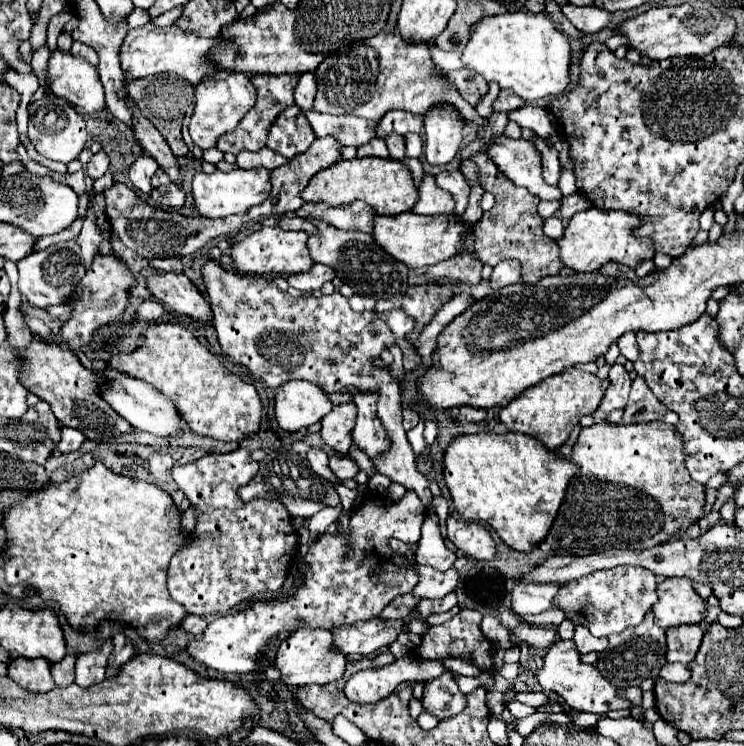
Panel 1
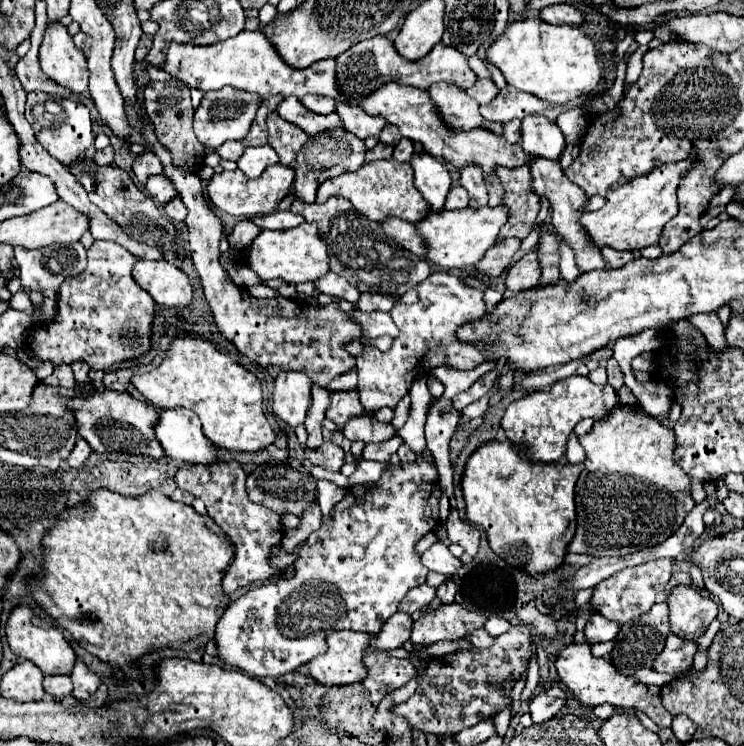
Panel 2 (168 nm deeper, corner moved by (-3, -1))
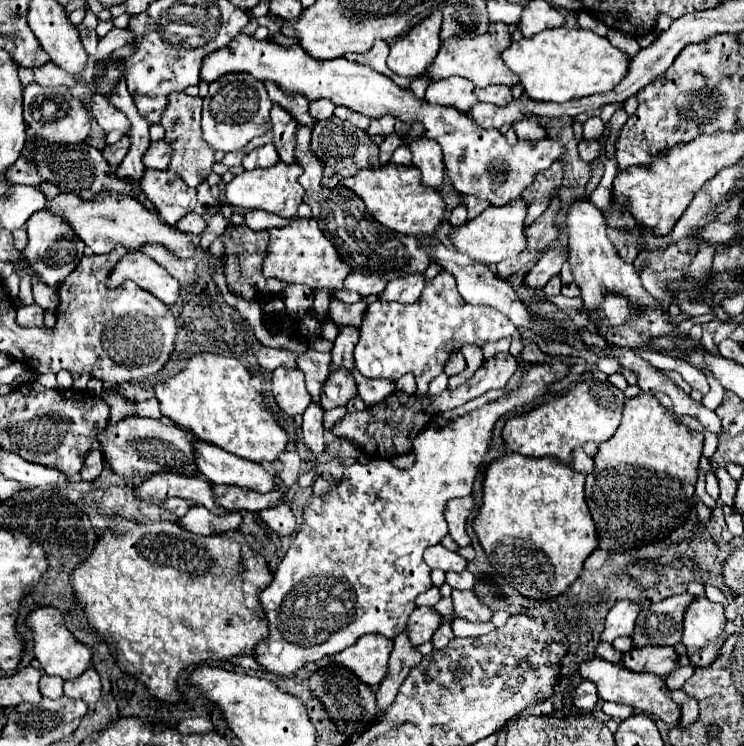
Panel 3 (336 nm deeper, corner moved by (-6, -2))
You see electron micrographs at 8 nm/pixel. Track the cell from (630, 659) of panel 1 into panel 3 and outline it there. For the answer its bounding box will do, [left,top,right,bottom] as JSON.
[631,593,695,649]

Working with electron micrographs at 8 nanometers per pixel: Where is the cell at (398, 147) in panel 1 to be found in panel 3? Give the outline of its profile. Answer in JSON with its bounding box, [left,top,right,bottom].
[367,115,395,137]

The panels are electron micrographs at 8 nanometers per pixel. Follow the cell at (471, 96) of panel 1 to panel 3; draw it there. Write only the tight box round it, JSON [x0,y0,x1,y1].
[475,85,513,105]

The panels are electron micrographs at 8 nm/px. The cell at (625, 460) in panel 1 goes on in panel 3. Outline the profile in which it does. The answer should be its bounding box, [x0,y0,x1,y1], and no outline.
[585,395,703,551]

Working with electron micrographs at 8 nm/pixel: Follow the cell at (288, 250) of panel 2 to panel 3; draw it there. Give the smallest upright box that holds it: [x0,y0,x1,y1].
[263,219,351,289]

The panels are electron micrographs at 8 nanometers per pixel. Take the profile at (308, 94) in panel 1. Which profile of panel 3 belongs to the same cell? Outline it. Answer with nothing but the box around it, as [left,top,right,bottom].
[309,99,335,119]

